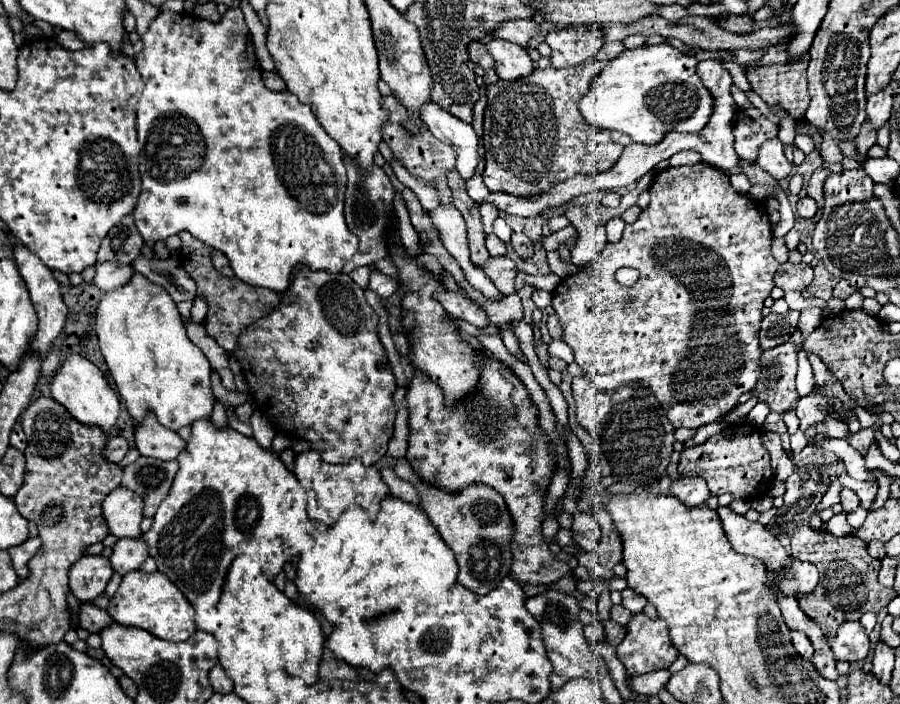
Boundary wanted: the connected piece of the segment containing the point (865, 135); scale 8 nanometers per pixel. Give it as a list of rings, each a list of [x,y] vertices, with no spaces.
[[[866,120],[860,126],[860,130],[858,130],[858,134],[854,136],[852,142],[856,144],[856,160],[858,160],[858,164],[864,164],[868,160],[868,150],[876,144],[876,130],[870,124],[870,120]]]

